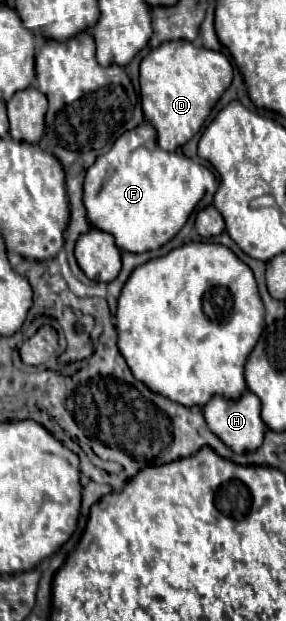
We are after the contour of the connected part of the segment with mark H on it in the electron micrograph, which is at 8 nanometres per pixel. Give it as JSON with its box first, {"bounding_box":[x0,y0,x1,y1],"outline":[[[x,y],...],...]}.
{"bounding_box":[203,390,265,452],"outline":[[[245,390],[237,400],[213,396],[203,406],[203,416],[205,416],[205,422],[209,424],[209,430],[217,438],[221,438],[233,452],[251,452],[251,450],[257,450],[263,442],[265,424],[261,420],[261,400],[257,400],[257,396],[253,396],[253,392],[249,390]]]}

